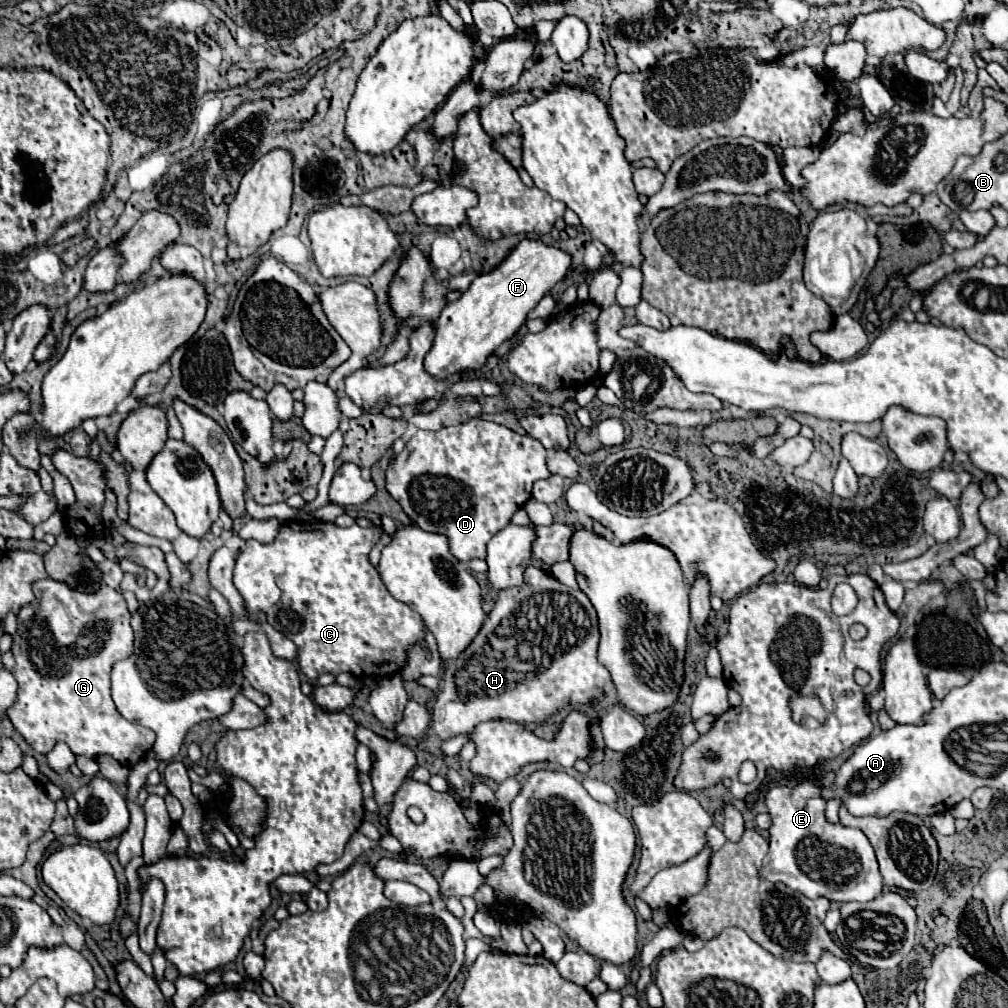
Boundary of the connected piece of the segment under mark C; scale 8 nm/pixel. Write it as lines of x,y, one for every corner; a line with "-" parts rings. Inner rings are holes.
288,521
280,527
280,533
278,537
272,541
272,543
258,543
258,541
246,541
246,547
244,551
240,553
240,557
236,559
236,569
234,569
234,585
238,589
238,593
244,597
246,601
246,609
250,613
250,619
258,621
256,619
256,613
262,609
268,617
268,623
272,627
276,627
280,633
284,633
290,641
296,643
298,647
298,659
300,659
300,671
310,679
314,681
318,675
322,673
332,673
332,675
338,675
338,673
350,673
354,677
362,677
362,675
380,675
380,677
386,677
386,675
394,675
398,671
402,671
406,665
408,665
408,651
412,645
420,645
424,647
424,641
426,641
426,625
422,621
422,617
410,609
406,603
400,603
396,601
388,589
384,587
376,567
370,565
368,561
368,553
372,551
372,547
378,543
380,535
382,535
382,527
358,527
356,523
352,527
338,527
336,523
324,523
324,521
316,521
316,527
314,523
300,523
300,521

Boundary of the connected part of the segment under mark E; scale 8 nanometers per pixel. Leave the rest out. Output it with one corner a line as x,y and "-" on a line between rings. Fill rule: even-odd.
804,781
798,787
772,787
766,795
766,807
772,815
772,827
770,827
770,851
764,857
764,865
760,869
760,879
784,883
786,887
800,891
808,899
826,897
830,901
846,903
846,901
868,901
878,897
884,891
884,881
878,871
874,849
870,847
868,837
860,829
842,827
840,823
832,825
824,817
826,803
820,797
818,785

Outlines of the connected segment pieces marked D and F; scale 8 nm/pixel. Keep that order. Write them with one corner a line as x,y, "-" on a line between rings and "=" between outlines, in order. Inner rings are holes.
470,419
454,427
442,427
438,431
416,431
406,443
396,461
390,461
386,471
386,489
402,505
404,513
424,531
446,535
450,551
458,561
486,559
486,541
490,541
512,515
532,497
532,485
538,479
548,479
546,449
538,439
518,435
504,425
=
522,239
506,261
494,271
478,275
462,297
444,305
436,321
432,349
424,357
424,371
438,381
464,375
466,371
476,373
496,347
518,333
538,301
564,279
570,263
570,255
556,247
540,243
538,239

